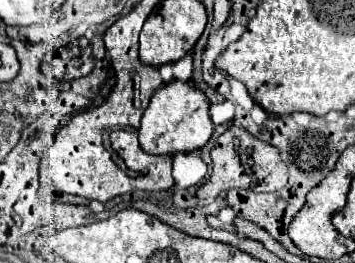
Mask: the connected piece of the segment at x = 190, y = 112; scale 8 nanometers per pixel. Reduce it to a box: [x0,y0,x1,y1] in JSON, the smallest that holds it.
[139,81,213,155]

